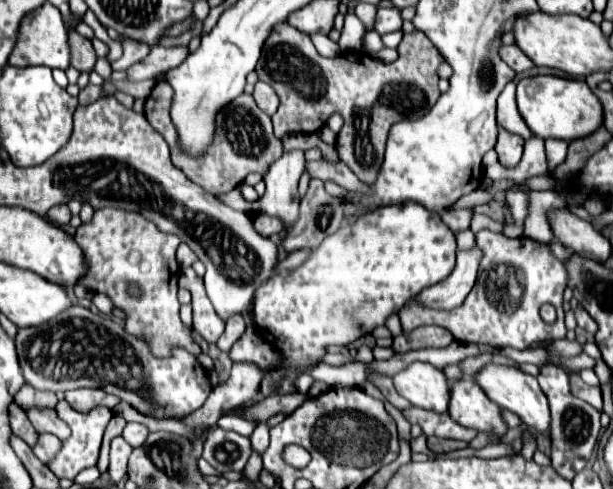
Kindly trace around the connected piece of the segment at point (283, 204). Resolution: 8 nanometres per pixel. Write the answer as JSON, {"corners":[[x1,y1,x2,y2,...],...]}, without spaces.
{"corners":[[293,150,293,152,285,152,279,160,275,160,265,176,265,184,267,184,267,190,261,198,257,198,254,202,246,201,241,195,240,191,235,188,227,194,219,196,219,199,227,205,231,205,235,210,243,212,258,212,259,214,267,214,267,216,275,216,283,222,283,228,291,228,297,218,299,218,299,192,297,192,297,186,299,186,299,178,305,170,305,154,303,150]]}

